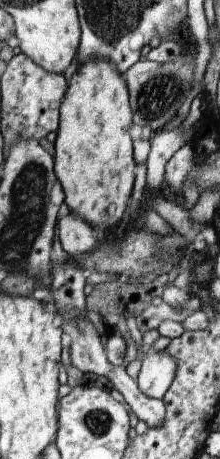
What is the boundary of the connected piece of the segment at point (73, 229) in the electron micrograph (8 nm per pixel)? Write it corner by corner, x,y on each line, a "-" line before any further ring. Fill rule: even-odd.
65,213
58,220
56,228
59,231
62,249
71,259
79,259
95,248
97,239
94,229
83,223
81,217

